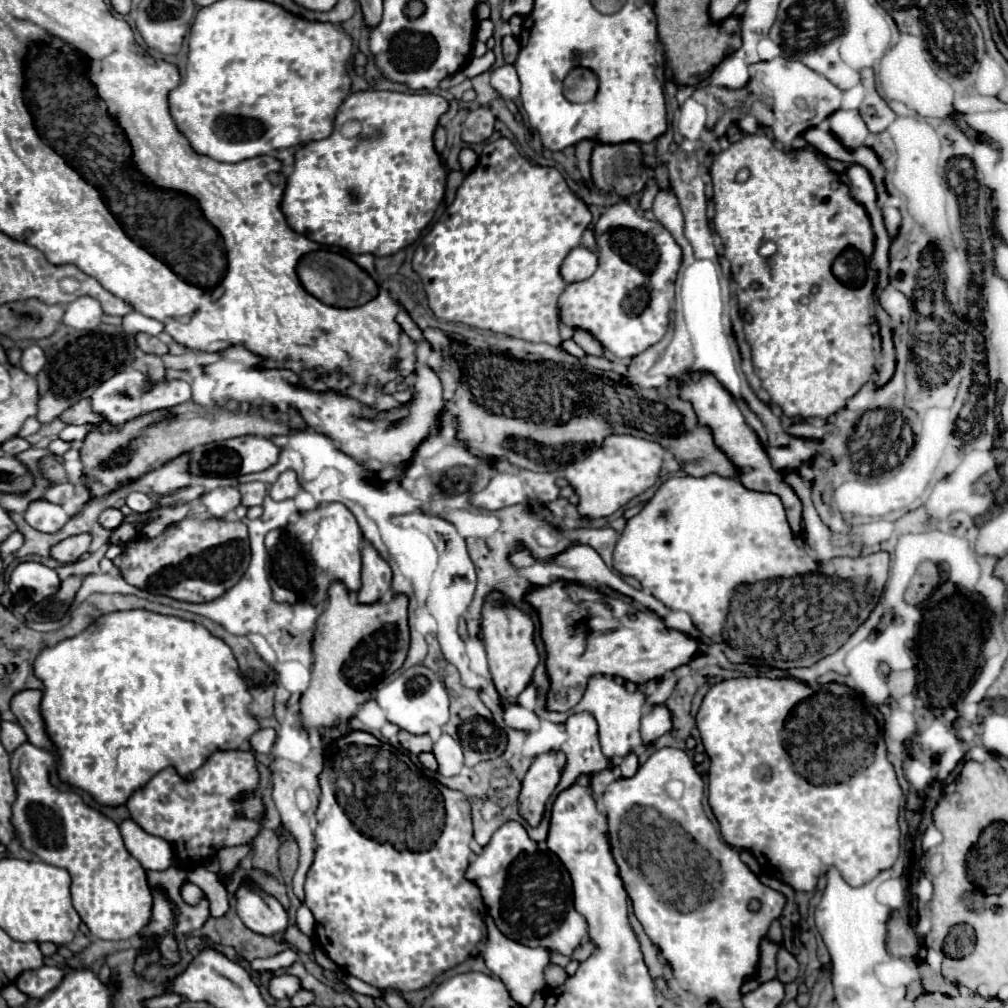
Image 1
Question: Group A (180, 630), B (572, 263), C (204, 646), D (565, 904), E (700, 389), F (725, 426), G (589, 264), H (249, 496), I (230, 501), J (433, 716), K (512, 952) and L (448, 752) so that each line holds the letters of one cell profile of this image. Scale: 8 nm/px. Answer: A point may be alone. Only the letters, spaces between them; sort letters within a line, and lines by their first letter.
A C
B G
D
E F
H
I
J
K
L

